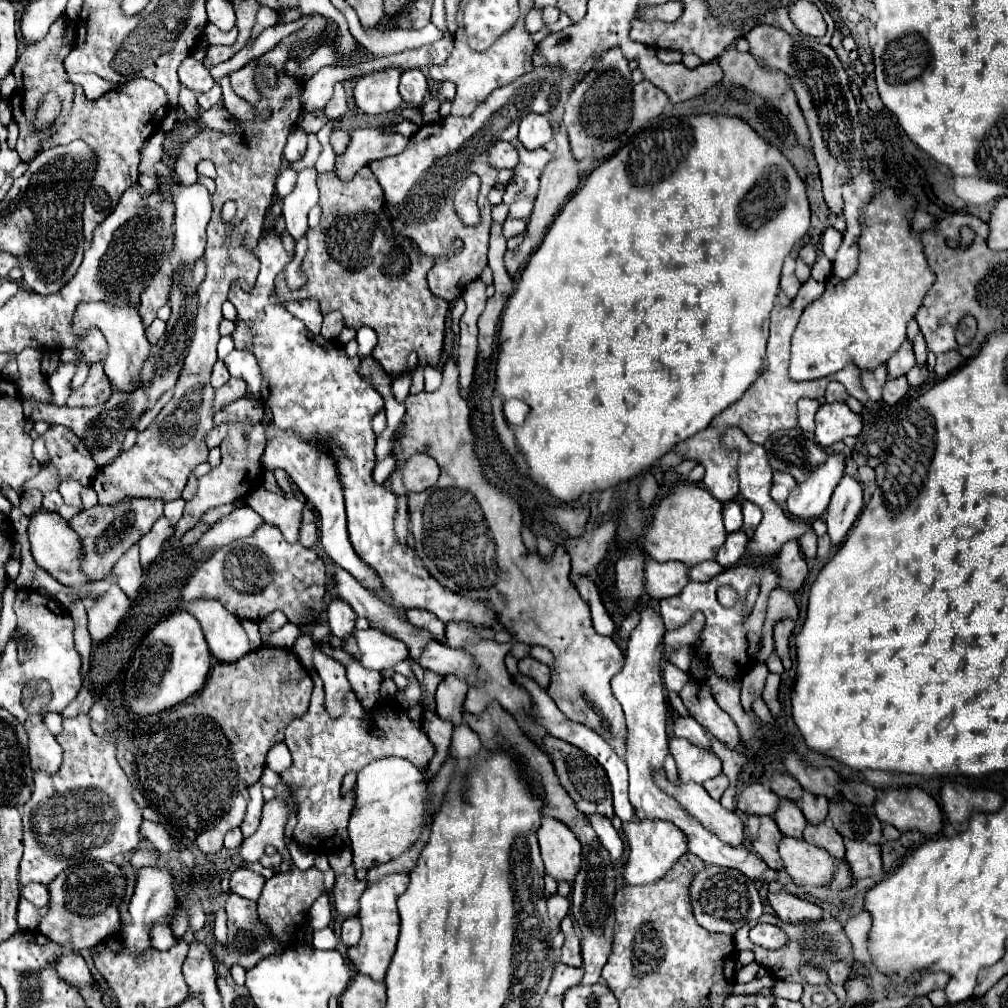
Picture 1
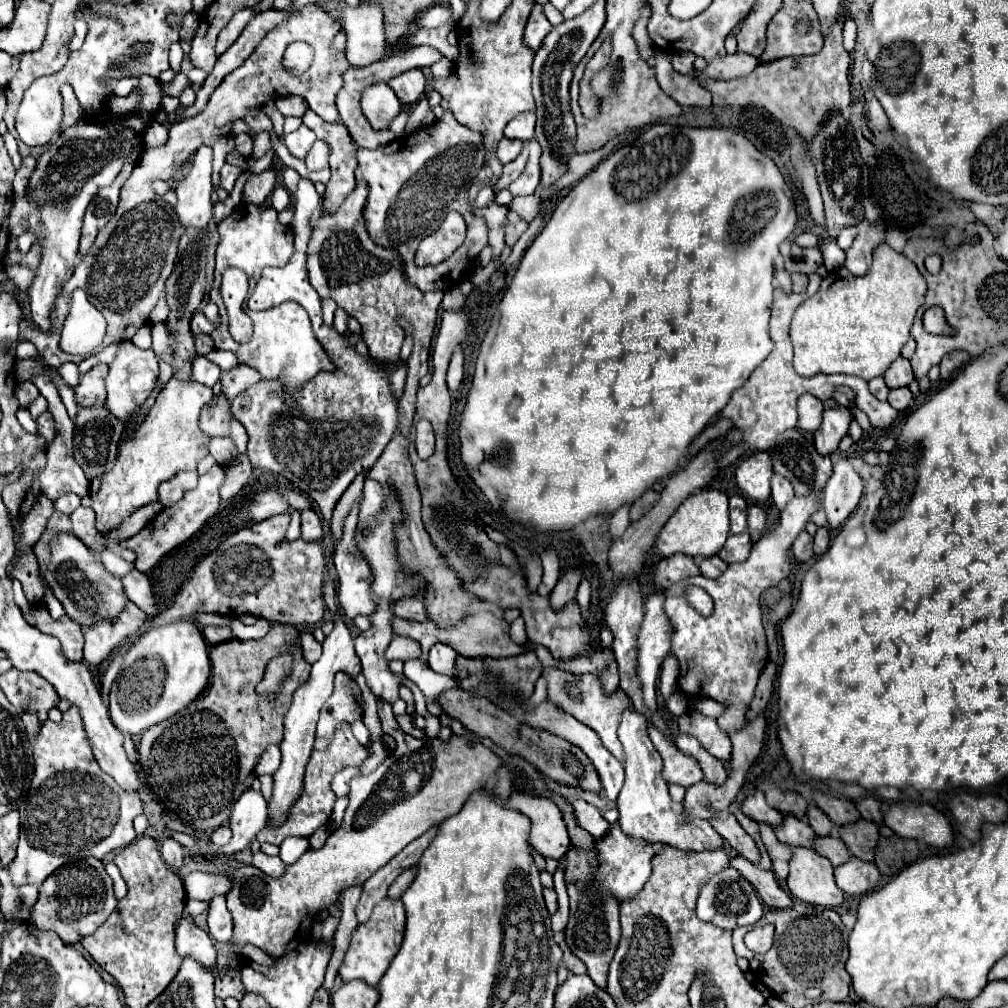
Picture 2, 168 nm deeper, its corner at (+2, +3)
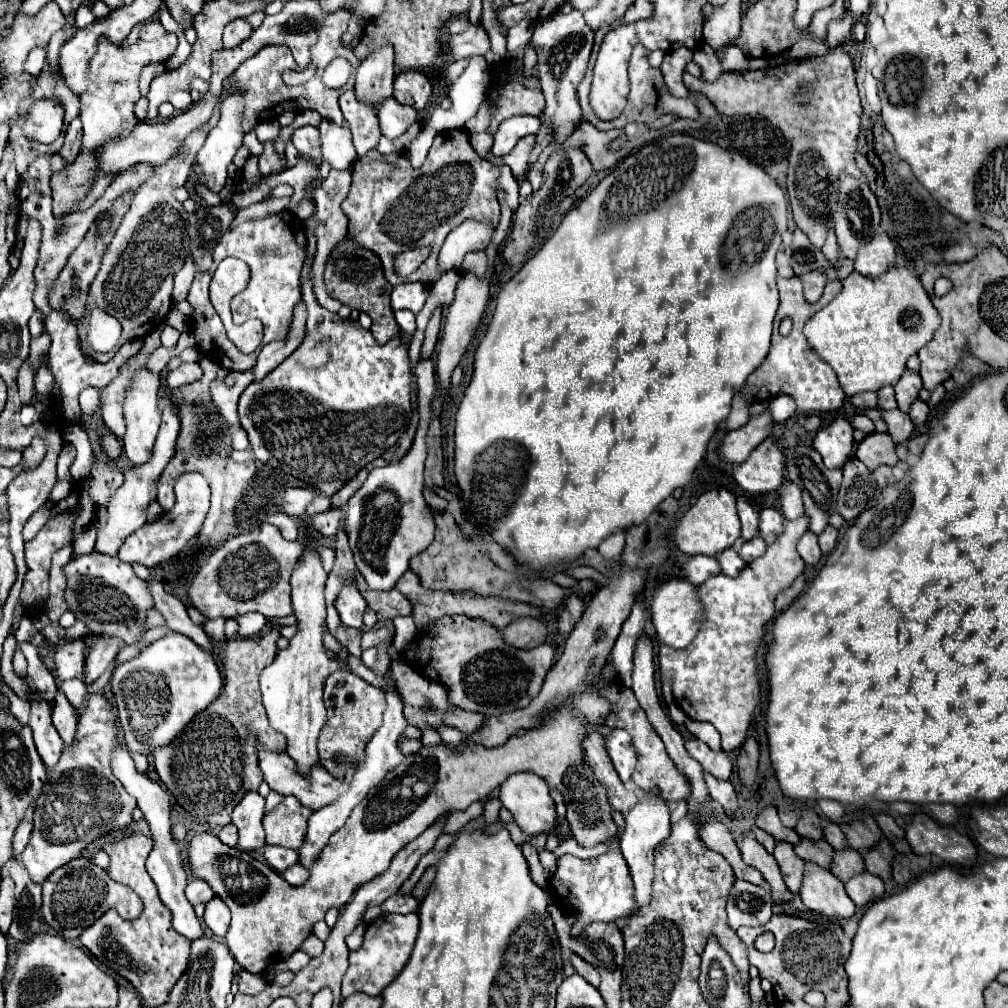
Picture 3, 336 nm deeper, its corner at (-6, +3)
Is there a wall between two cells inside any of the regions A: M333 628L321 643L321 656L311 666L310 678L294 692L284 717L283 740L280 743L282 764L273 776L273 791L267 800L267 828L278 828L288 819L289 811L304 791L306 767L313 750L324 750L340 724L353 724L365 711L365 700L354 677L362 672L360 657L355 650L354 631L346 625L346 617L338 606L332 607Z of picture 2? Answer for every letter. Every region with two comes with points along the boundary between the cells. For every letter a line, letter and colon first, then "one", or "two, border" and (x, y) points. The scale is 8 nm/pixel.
A: two, border (353, 677), (342, 671), (339, 671), (334, 676), (333, 689), (318, 713), (313, 749)

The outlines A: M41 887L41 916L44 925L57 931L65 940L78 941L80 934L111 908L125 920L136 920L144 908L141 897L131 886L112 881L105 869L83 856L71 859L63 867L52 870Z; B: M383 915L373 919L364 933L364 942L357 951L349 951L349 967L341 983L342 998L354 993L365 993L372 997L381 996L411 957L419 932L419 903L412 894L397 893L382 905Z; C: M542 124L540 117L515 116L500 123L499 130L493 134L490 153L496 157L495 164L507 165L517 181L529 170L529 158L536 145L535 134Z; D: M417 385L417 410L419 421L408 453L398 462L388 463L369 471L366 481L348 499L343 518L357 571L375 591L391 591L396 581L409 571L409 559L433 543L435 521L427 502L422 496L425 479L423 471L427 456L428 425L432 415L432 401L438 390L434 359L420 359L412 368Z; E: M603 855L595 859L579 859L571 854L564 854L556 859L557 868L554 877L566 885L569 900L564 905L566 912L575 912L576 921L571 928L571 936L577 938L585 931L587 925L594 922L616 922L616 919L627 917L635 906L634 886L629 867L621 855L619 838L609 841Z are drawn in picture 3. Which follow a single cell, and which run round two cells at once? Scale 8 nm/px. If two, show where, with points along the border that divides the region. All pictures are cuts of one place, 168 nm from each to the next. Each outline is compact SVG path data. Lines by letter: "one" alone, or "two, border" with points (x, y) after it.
A: one
B: two, border (416, 912), (386, 912), (383, 914)
C: two, border (534, 134), (526, 134), (513, 146), (508, 154), (503, 154), (496, 158)
D: one
E: one

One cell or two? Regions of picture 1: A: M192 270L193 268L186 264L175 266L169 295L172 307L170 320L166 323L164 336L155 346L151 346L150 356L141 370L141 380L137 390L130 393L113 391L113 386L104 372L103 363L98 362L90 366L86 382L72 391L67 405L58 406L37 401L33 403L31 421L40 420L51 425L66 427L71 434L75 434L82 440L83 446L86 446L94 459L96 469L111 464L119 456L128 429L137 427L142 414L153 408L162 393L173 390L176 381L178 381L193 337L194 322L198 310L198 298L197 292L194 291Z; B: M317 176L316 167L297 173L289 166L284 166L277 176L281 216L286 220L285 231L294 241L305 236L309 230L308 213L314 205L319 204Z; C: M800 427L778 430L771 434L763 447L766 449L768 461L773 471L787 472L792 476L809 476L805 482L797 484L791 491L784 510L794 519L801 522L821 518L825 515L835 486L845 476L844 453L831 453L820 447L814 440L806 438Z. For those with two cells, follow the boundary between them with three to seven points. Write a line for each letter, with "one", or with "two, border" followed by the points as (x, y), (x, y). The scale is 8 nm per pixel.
A: two, border (113, 391), (102, 403), (97, 405), (66, 405)
B: two, border (297, 173), (295, 186), (287, 194), (279, 196)
C: two, border (829, 452), (826, 460), (809, 475)

